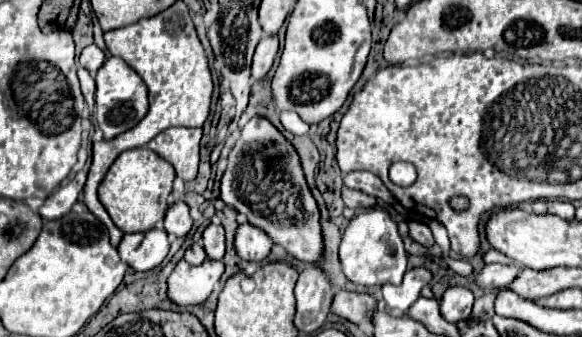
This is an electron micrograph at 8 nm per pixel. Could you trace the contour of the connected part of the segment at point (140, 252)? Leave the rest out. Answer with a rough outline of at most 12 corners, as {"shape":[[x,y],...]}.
{"shape":[[164,228],[126,234],[120,258],[134,270],[152,270],[168,254]]}

